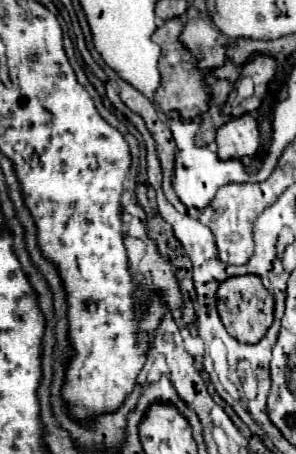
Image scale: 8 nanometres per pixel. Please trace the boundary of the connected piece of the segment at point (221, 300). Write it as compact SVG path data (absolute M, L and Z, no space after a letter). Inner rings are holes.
M246 274L224 280L218 288L218 314L226 330L244 344L256 344L274 320L274 298L259 276ZM265 301L265 304L264 304Z

